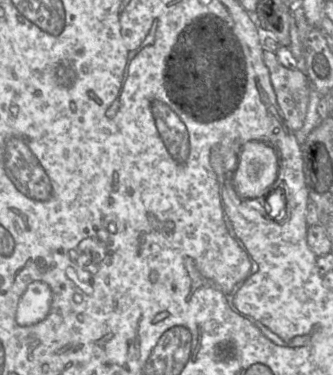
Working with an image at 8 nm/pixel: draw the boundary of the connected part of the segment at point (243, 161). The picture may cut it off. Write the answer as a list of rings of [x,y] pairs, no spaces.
[[[249,141],[241,149],[233,186],[241,197],[256,199],[276,181],[278,170],[276,151],[266,143]]]

